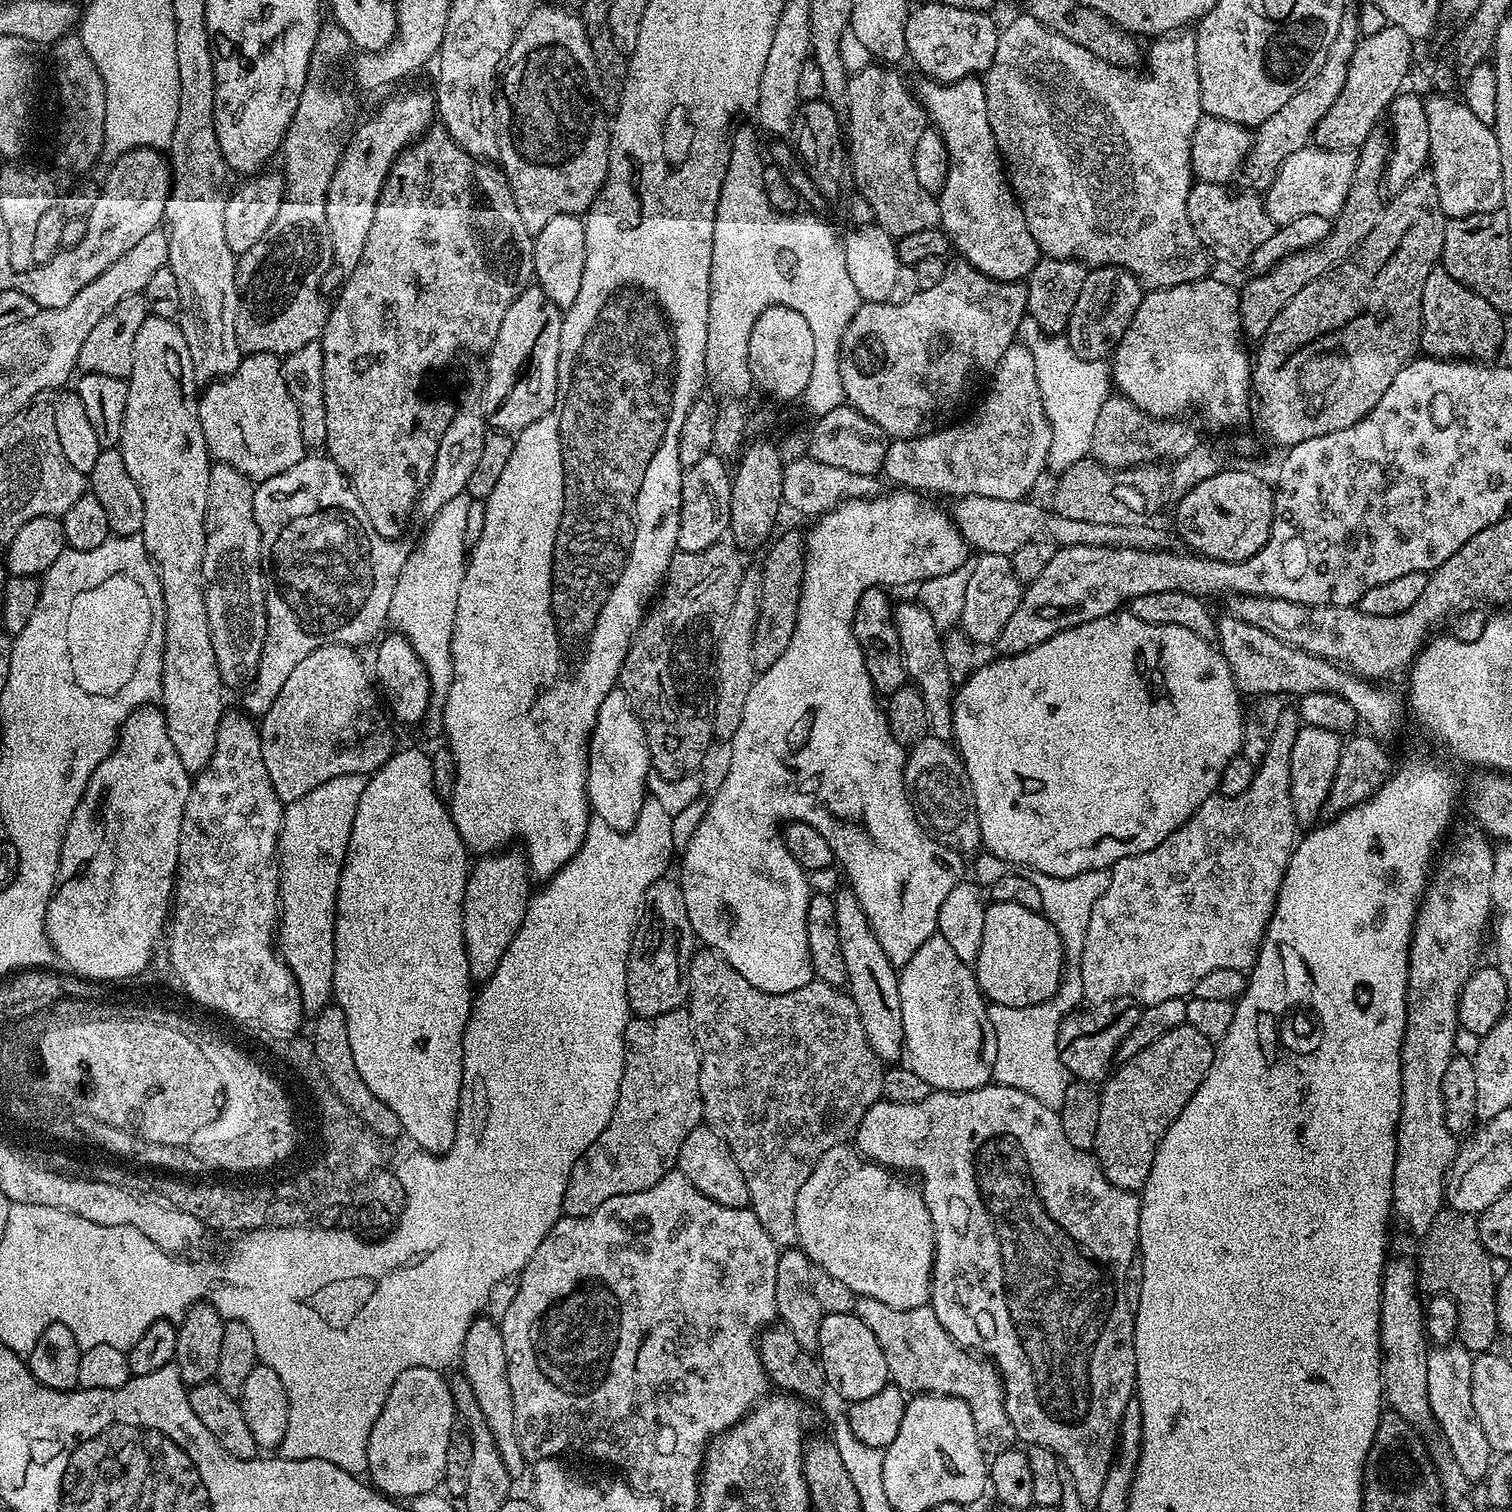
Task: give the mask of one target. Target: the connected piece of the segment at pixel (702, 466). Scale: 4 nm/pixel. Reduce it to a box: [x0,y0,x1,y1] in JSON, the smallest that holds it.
[676,451,732,552]

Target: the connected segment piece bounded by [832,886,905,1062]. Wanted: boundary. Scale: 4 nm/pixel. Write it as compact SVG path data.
M844 886L832 897L838 918L838 946L842 946L842 958L846 958L847 991L858 1006L862 1018L862 1030L881 1061L896 1062L901 1059L904 1047L902 1030L902 998L900 997L900 978L895 965L886 958L886 950L874 938L874 930L858 902L851 887Z

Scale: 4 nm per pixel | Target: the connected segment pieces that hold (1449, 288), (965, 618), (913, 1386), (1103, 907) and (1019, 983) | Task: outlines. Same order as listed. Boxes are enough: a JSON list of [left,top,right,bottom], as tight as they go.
[[1420,266,1504,362],[959,554,1025,645],[855,1296,1017,1457],[1080,707,1302,1006],[974,902,1066,1006]]

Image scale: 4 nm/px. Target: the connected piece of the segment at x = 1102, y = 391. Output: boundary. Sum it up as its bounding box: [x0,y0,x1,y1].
[1032,334,1110,474]

